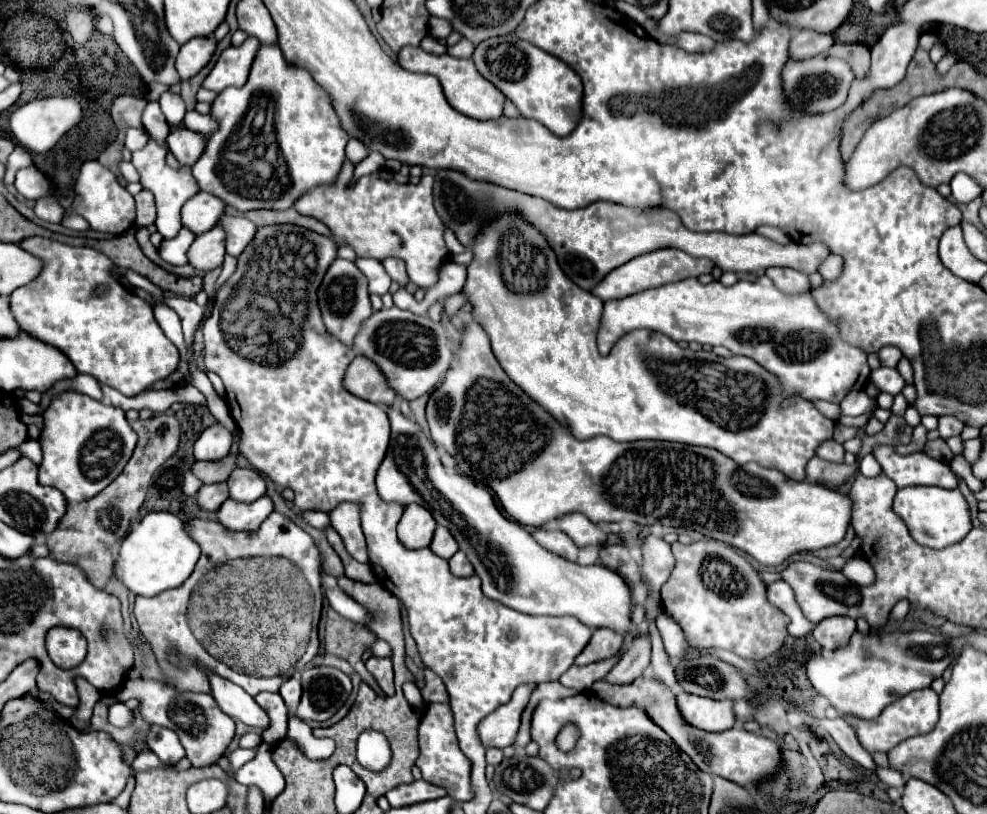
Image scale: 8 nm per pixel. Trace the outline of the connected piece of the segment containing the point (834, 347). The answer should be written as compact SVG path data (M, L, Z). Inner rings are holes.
M766 275L754 281L738 281L732 287L724 287L720 281L702 285L690 277L630 297L610 299L604 303L598 333L600 353L606 355L630 329L652 329L674 341L722 345L734 355L750 357L778 377L782 395L840 403L846 393L864 389L870 375L866 353L840 339L836 325L820 313L810 293L784 295Z

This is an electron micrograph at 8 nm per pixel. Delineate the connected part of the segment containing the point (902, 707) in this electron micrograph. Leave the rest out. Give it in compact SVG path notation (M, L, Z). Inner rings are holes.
M922 689L922 691L912 691L900 699L896 699L894 703L890 703L886 709L882 709L880 717L876 717L874 721L866 721L866 719L856 719L850 715L840 713L840 717L854 729L860 745L870 753L888 753L890 749L894 749L898 743L902 743L908 737L914 735L924 735L928 731L934 729L936 721L938 721L938 695L932 689Z

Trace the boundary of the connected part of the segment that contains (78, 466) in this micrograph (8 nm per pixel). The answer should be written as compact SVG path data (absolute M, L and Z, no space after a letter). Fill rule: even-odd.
M76 391L58 393L42 417L44 429L38 441L44 459L40 463L38 483L56 487L70 503L92 499L108 487L122 473L136 447L138 437L120 407L104 405Z

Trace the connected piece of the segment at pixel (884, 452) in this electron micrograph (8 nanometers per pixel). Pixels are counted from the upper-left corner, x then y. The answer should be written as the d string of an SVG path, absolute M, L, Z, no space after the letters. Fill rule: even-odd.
M874 445L872 455L880 463L882 471L894 479L898 487L910 485L936 485L944 489L956 489L958 477L948 463L938 461L924 451L910 455L898 455L892 445Z

